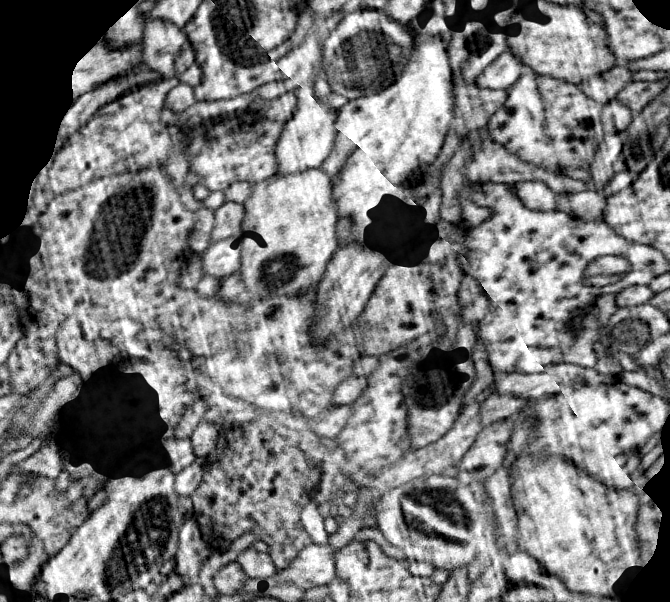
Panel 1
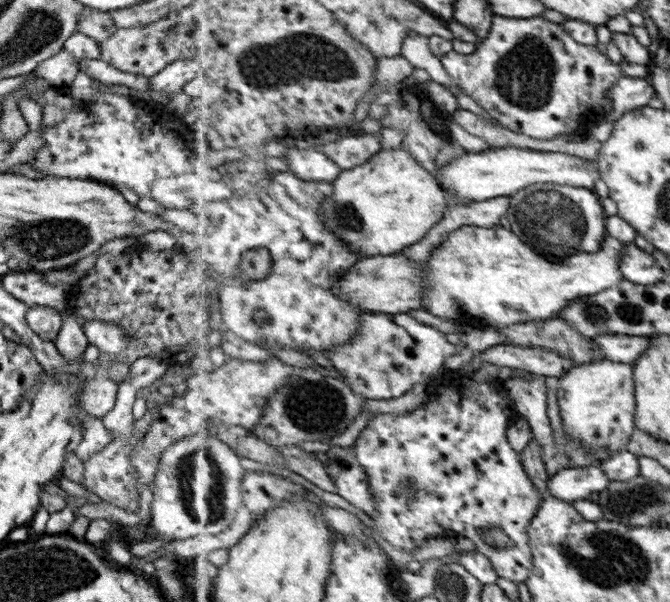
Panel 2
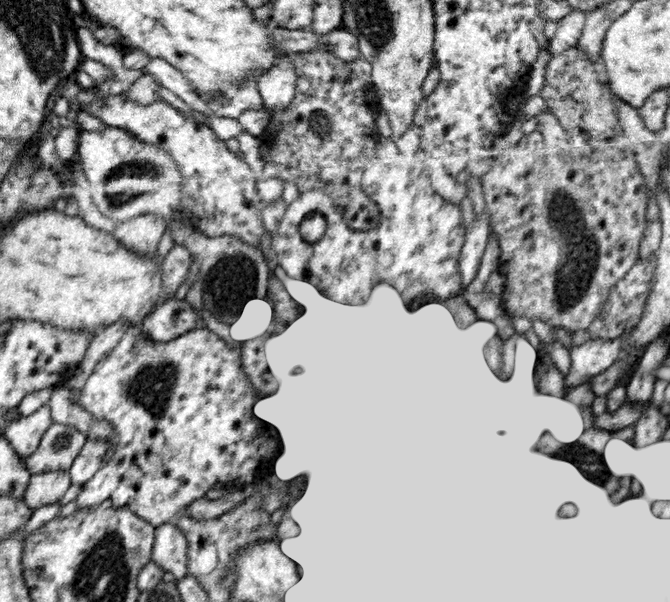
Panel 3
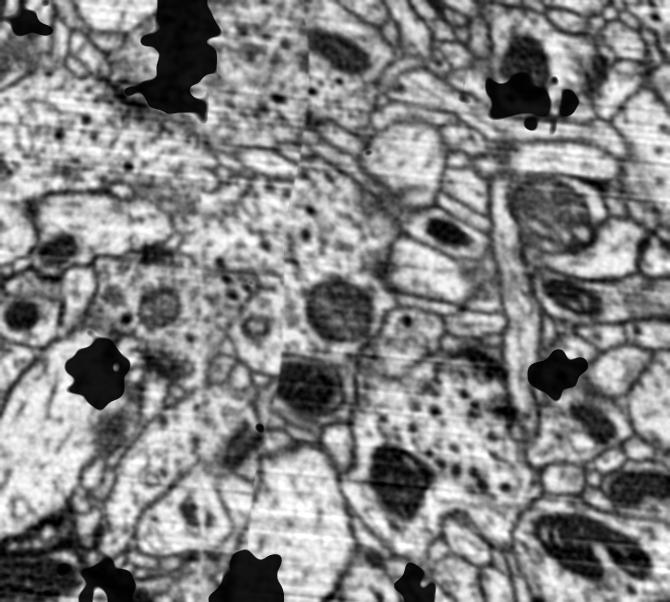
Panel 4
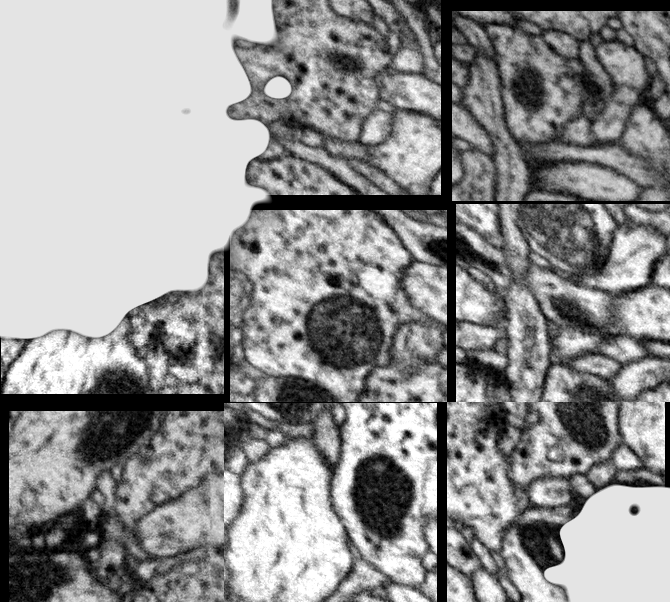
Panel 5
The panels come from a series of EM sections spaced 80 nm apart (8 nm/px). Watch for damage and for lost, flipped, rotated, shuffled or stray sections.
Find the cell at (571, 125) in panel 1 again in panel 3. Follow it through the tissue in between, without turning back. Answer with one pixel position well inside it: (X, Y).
(264, 576)

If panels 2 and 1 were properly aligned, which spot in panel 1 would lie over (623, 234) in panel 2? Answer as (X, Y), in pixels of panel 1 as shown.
(410, 6)

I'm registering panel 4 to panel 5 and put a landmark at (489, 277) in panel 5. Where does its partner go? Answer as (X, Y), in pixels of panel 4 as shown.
(482, 263)

